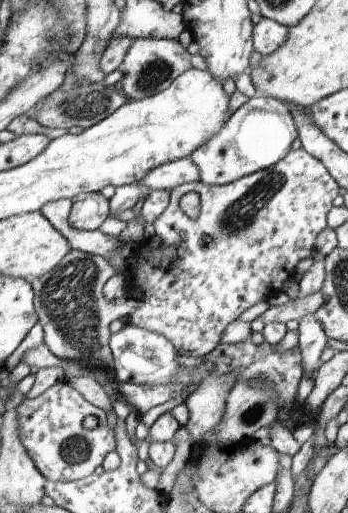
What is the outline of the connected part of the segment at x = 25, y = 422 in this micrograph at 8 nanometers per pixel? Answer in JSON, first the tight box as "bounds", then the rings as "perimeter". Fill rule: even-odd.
{"bounds":[16,380,116,482],"perimeter":[[[64,380],[53,385],[37,398],[25,397],[16,409],[22,441],[36,466],[40,469],[40,473],[50,481],[71,482],[87,478],[89,475],[97,473],[97,469],[101,469],[101,466],[105,464],[109,453],[116,449],[114,431],[111,431],[107,426],[106,413],[99,407],[88,403],[78,391],[68,386]],[[89,415],[98,419],[99,424],[96,429],[87,430],[83,427],[82,421]]]}

